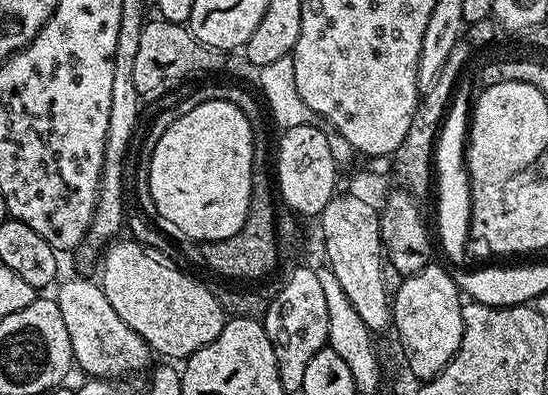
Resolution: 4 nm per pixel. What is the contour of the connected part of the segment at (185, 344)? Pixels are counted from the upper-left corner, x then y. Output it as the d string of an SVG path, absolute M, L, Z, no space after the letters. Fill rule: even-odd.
M114 240L105 247L102 258L102 278L100 285L104 296L108 296L108 304L116 308L116 316L132 328L148 343L155 355L163 354L163 359L179 358L185 360L195 354L200 348L212 344L216 336L225 328L228 315L222 305L216 300L213 289L202 282L197 282L190 274L185 274L178 266L173 266L166 258L161 258L158 252L147 248L141 242L133 240Z

